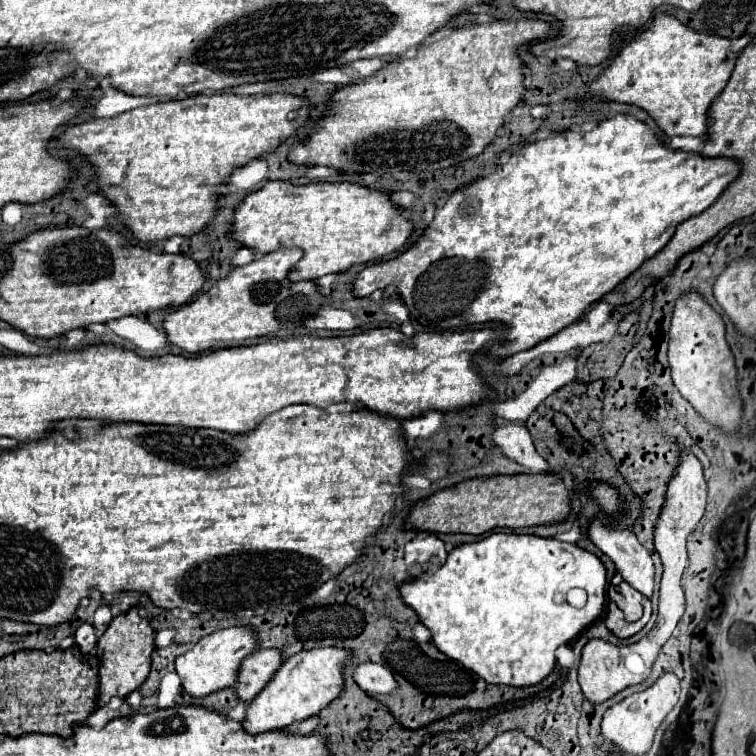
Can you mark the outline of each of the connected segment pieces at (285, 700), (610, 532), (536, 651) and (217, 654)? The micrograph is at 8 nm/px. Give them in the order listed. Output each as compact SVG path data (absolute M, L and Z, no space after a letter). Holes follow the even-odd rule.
M319 647L295 653L289 657L267 687L251 701L251 707L243 719L243 725L249 733L267 733L273 729L287 727L295 721L303 721L311 715L317 715L331 701L335 701L345 689L343 683L343 663L353 657L351 649L337 647Z
M595 521L589 529L589 539L615 563L617 571L633 589L651 599L655 575L653 559L629 529L603 527Z
M491 533L489 537L481 539L481 541L475 541L475 543L465 543L465 545L459 545L455 547L445 565L435 571L435 573L425 573L421 577L417 577L415 581L409 581L409 583L403 583L401 585L401 597L407 605L411 605L415 609L415 613L419 615L421 623L433 633L433 643L437 649L441 649L447 657L463 663L467 669L475 671L479 677L483 677L485 681L489 683L497 683L497 685L513 685L513 687L529 687L529 685L537 685L541 683L555 667L557 659L555 659L555 649L559 645L565 645L569 643L571 639L575 639L585 627L589 627L591 623L595 623L601 613L603 613L603 605L605 605L605 583L607 583L607 569L605 565L601 563L601 559L585 549L581 549L579 545L575 543L563 543L563 541L557 541L557 539L547 539L547 537L537 537L537 535L517 535L517 533ZM573 587L581 587L587 591L589 599L587 599L587 605L581 607L581 609L575 609L567 603L567 593L573 589Z
M227 627L219 629L201 641L197 641L187 653L177 657L175 671L179 673L183 681L183 689L191 693L193 697L203 697L213 691L231 687L237 681L237 671L241 667L241 661L259 649L259 639L253 627Z

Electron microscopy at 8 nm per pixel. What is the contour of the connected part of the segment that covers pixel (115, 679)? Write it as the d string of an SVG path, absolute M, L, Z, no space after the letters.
M131 607L127 613L117 615L109 629L97 641L97 653L101 657L99 667L99 705L105 705L111 697L125 697L131 691L139 689L151 669L151 653L155 649L155 631L149 617L139 615L139 607Z

